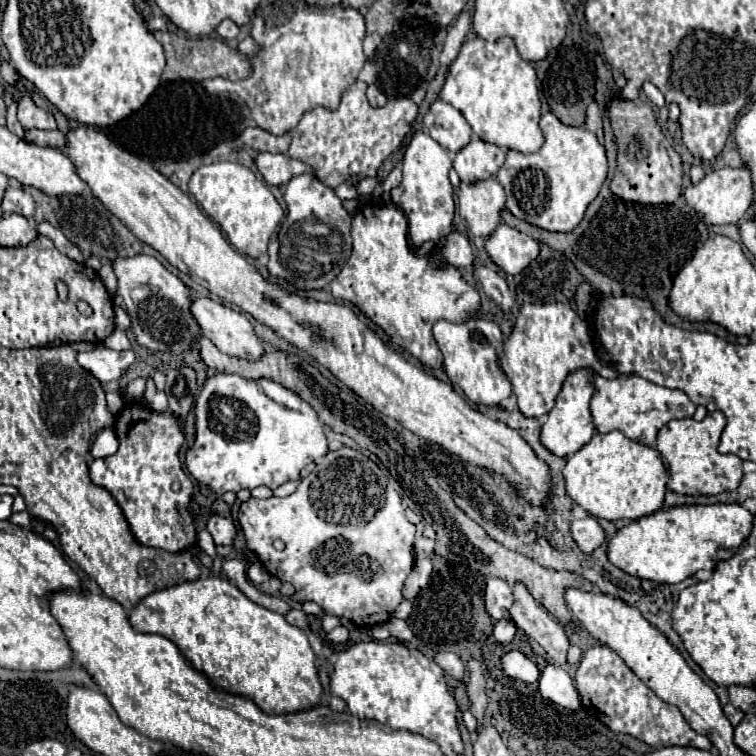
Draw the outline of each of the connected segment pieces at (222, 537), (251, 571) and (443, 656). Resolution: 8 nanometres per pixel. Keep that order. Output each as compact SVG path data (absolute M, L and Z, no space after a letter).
M215 515L215 517L209 519L207 531L213 535L215 545L231 545L233 539L235 539L235 533L237 533L233 521L225 519L221 515Z
M260 561L253 563L247 570L248 579L255 585L263 583L263 581L270 578L270 574Z
M437 653L435 663L447 673L447 677L461 681L461 683L465 681L465 665L461 663L461 659L455 653Z

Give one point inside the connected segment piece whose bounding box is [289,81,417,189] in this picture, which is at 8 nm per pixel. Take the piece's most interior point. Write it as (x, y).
(346, 145)

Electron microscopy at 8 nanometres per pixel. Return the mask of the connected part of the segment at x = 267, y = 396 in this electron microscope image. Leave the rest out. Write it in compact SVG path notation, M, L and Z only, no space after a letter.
M217 373L209 377L195 399L195 417L197 417L197 437L193 447L187 451L185 463L189 473L199 481L215 489L215 493L223 495L225 491L239 489L255 489L259 485L267 485L277 489L279 485L299 479L299 473L305 465L327 453L327 437L323 431L317 413L305 403L299 395L285 389L271 379L247 381L239 375Z

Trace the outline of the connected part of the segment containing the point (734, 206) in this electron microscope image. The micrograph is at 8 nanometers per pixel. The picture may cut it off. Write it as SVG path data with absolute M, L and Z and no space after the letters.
M723 167L723 169L715 169L709 171L699 183L689 185L683 191L687 205L693 207L695 211L705 215L705 223L707 225L729 225L729 223L737 223L741 217L747 215L751 203L753 203L753 179L751 179L751 171L747 167Z

